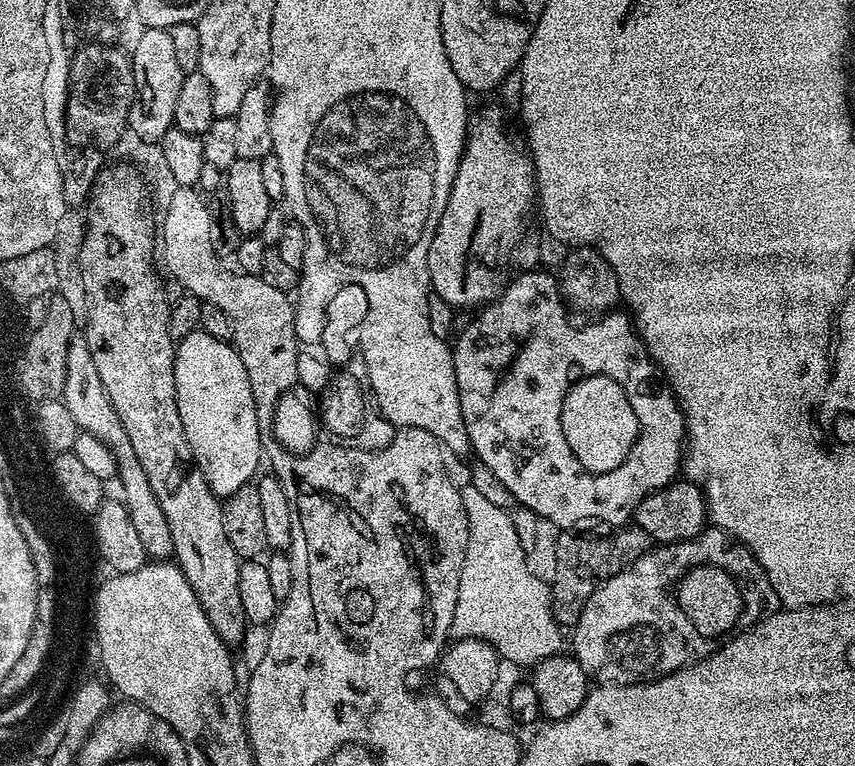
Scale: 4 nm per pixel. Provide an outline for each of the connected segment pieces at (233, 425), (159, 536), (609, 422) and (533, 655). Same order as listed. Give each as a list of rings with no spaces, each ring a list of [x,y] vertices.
[[[199,330],[183,336],[175,345],[175,349],[174,390],[178,398],[178,414],[182,418],[182,430],[186,430],[186,442],[212,493],[218,498],[233,496],[235,492],[242,490],[242,486],[253,483],[254,477],[261,471],[260,460],[262,464],[262,452],[260,456],[262,425],[256,413],[256,403],[250,378],[246,374],[246,366],[229,341],[219,340]]]
[[[76,334],[71,337],[71,348],[66,354],[66,386],[64,387],[63,401],[66,410],[70,410],[74,417],[77,429],[94,434],[116,456],[117,479],[120,480],[122,503],[126,514],[130,514],[130,523],[138,533],[142,541],[145,557],[156,562],[164,562],[174,553],[174,538],[170,535],[170,522],[166,522],[166,514],[162,514],[162,506],[158,506],[158,498],[154,498],[154,490],[150,487],[149,479],[141,462],[126,435],[118,412],[109,402],[105,387],[95,369],[94,358],[90,355],[89,344],[85,342],[83,335]]]
[[[590,376],[588,380],[572,386],[570,396],[564,398],[566,418],[566,438],[572,440],[578,456],[594,468],[594,474],[604,474],[604,470],[618,472],[620,468],[630,468],[641,459],[646,446],[648,431],[638,416],[638,410],[627,398],[618,394],[618,386],[606,376]]]
[[[471,486],[465,487],[460,497],[468,523],[468,549],[462,566],[462,578],[458,582],[458,606],[454,606],[451,635],[456,640],[478,639],[489,642],[509,665],[535,666],[546,658],[563,653],[566,636],[560,633],[556,625],[558,616],[554,611],[553,589],[549,581],[539,580],[530,572],[511,511],[494,506],[494,502],[482,495],[482,490]]]

